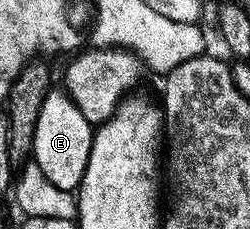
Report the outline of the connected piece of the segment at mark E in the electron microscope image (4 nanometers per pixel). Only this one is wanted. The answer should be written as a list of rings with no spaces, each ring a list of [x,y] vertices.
[[[51,90],[41,106],[40,117],[37,118],[33,162],[63,192],[75,192],[85,174],[85,166],[89,162],[93,126],[77,110],[70,96],[63,90]]]

